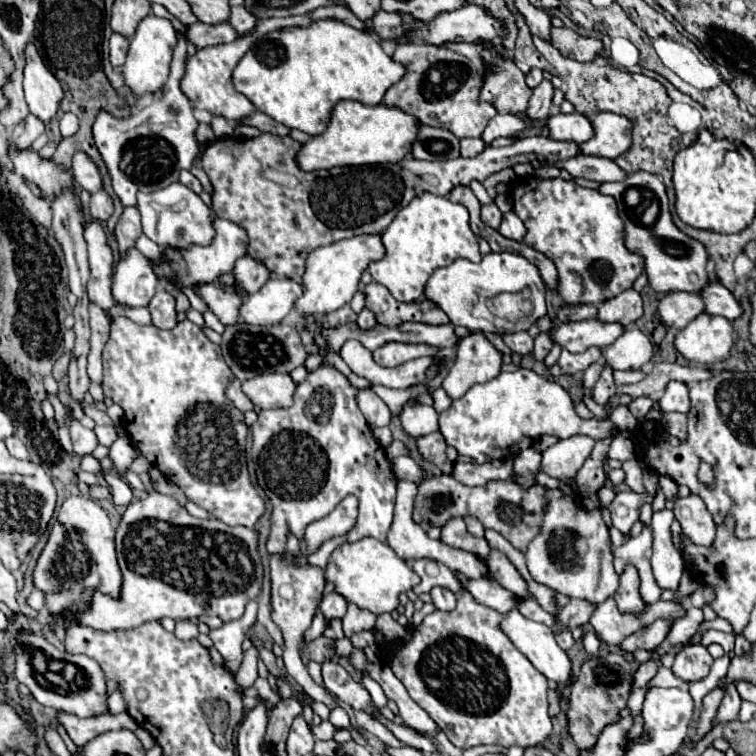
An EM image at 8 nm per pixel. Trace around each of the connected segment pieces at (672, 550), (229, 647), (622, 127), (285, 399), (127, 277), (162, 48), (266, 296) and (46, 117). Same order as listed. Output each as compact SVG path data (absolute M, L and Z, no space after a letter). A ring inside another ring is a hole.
M669 509L655 511L651 519L651 531L653 531L653 557L651 557L651 567L657 583L663 589L677 591L681 575L685 571L685 563L681 559L681 553L673 545L671 539L671 523L673 523L673 513Z
M249 601L247 603L247 609L243 613L241 619L237 621L231 621L231 623L225 623L223 627L219 629L213 629L209 633L209 637L213 639L217 651L223 655L225 659L225 667L231 671L231 673L237 673L239 665L241 665L241 659L243 659L243 649L241 649L241 643L245 641L247 637L247 631L251 629L251 625L257 621L257 601Z
M595 113L591 117L595 135L581 143L579 149L583 155L615 159L631 145L631 121L617 113Z
M265 373L243 381L243 393L257 409L285 409L293 403L295 383L287 373Z
M131 249L117 263L111 295L115 303L125 307L147 307L157 291L155 271L145 255Z
M151 13L139 23L135 35L129 41L127 59L121 65L123 81L131 89L135 99L141 99L145 93L155 93L165 85L167 75L169 75L169 63L171 63L171 53L173 53L175 41L177 41L177 31L169 19L161 19L161 17L155 17Z
M269 279L263 289L245 295L239 315L247 325L275 325L281 323L295 305L303 287L291 279Z
M33 43L27 45L25 55L27 55L23 79L25 101L29 105L29 111L47 125L59 111L63 89L61 83L55 79L55 75L43 65L43 59L39 57Z

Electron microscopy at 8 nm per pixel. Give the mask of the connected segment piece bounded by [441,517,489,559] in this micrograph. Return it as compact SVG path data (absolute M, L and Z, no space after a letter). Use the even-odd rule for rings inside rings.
M455 517L455 519L447 521L447 525L441 529L441 541L445 545L449 545L449 547L469 551L469 553L473 553L473 555L477 555L481 559L489 555L487 541L469 535L467 527L465 527L465 521L461 517Z

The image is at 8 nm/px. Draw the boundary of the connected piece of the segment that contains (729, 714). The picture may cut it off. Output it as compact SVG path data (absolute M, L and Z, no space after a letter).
M733 683L725 685L725 697L719 705L719 713L715 717L715 723L727 723L727 721L735 721L739 715L739 707L741 707L741 697L735 689Z

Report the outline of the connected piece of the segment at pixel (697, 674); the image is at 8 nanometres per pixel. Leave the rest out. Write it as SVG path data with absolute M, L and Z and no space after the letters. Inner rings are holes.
M689 645L675 657L671 671L675 677L683 679L685 683L693 683L709 675L711 663L713 663L713 657L703 645Z

